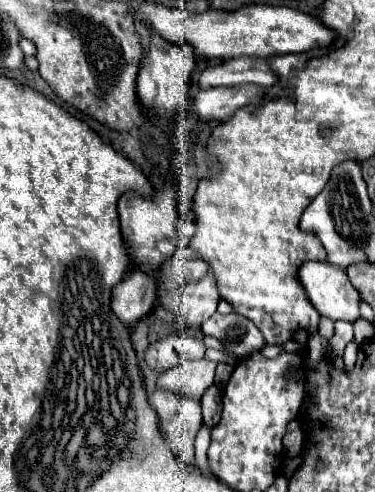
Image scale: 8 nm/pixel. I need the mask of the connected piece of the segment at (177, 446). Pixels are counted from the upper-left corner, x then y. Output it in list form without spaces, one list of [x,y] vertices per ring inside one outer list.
[[[156,389],[150,397],[150,403],[158,413],[158,419],[162,423],[160,429],[166,435],[170,449],[180,459],[194,463],[194,437],[202,427],[200,401]]]

